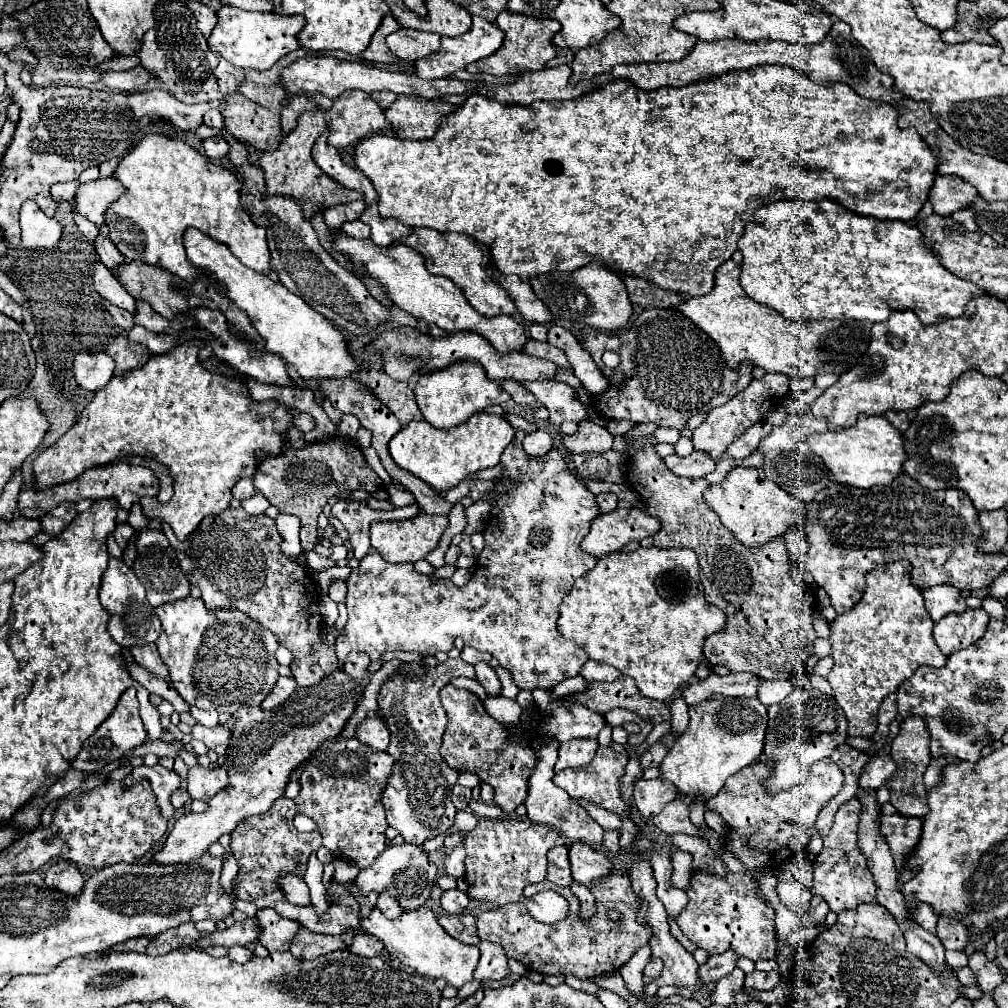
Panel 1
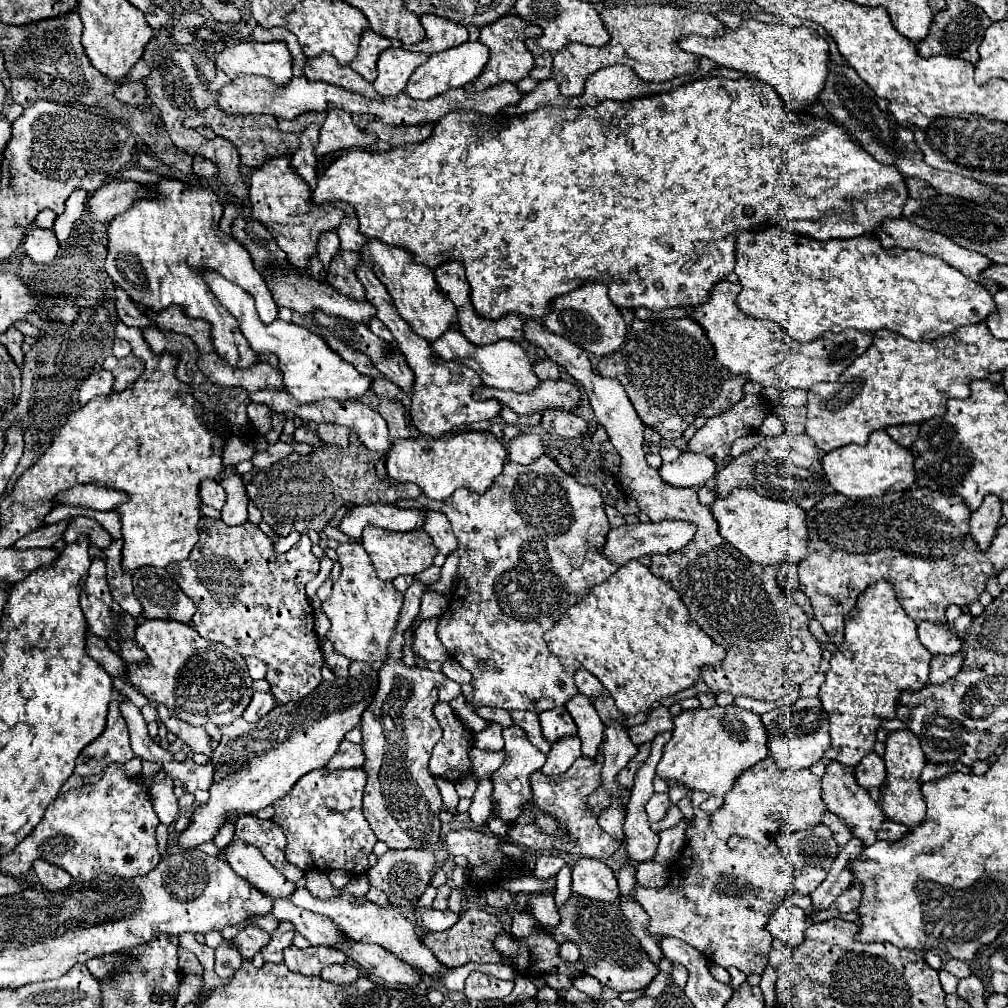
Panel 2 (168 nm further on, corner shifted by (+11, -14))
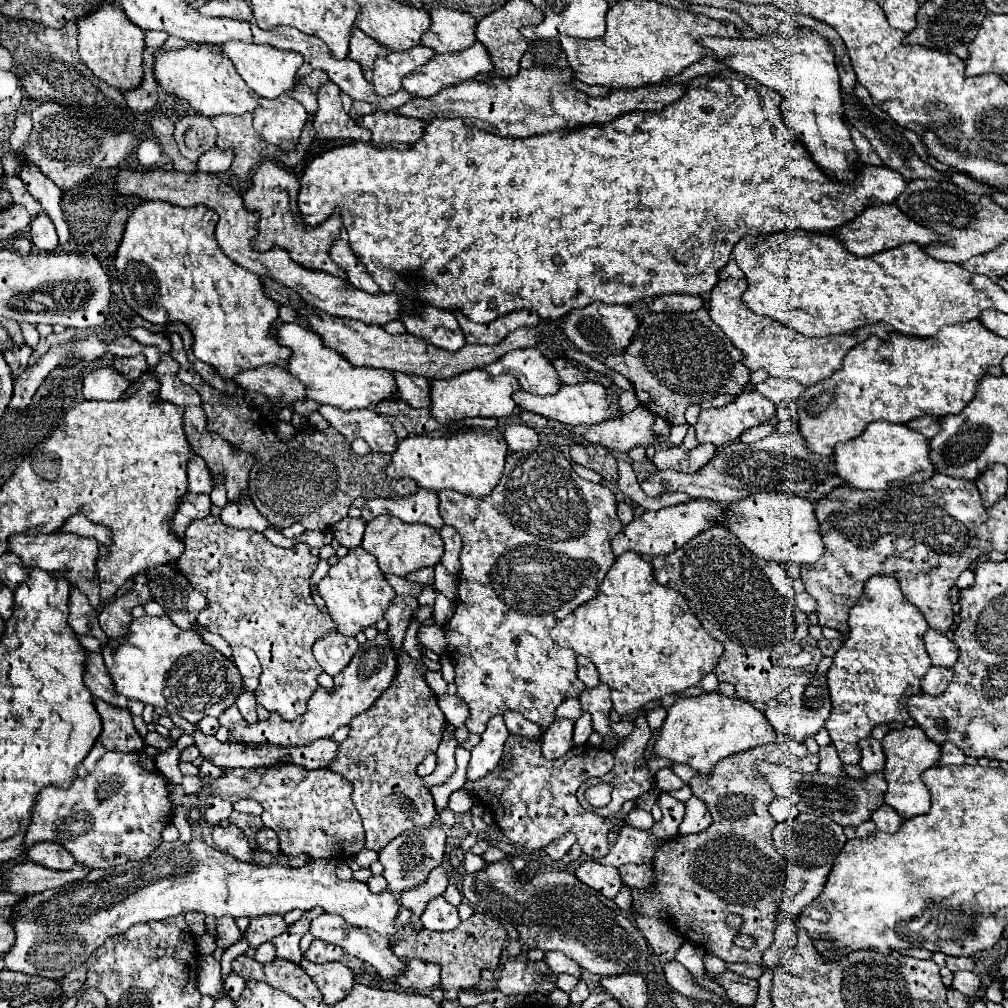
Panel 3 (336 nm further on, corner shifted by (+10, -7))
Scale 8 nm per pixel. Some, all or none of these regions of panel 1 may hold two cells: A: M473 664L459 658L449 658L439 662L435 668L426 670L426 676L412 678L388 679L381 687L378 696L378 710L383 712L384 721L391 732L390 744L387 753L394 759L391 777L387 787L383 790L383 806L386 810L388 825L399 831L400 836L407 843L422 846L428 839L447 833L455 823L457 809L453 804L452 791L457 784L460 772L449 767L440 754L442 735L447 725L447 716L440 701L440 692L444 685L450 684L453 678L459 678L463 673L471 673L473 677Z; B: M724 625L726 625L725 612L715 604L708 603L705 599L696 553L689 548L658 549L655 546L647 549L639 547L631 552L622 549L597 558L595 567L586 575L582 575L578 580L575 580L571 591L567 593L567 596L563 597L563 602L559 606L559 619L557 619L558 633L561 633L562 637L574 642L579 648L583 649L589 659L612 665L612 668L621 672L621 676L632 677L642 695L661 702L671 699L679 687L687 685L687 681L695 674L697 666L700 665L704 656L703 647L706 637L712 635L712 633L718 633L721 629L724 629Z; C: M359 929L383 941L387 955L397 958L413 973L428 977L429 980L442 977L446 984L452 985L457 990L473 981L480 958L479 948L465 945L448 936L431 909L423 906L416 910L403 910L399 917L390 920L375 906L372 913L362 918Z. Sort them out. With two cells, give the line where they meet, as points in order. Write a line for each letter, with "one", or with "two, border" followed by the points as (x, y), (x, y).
A: one
B: one
C: one

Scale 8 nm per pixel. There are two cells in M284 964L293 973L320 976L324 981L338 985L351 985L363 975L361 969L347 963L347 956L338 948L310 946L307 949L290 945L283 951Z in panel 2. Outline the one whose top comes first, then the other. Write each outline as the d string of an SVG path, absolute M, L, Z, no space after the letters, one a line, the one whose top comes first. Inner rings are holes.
M290 945L283 951L284 964L293 973L305 976L320 976L326 966L344 965L347 956L338 948L325 946L310 946L307 949Z
M350 963L326 966L320 972L321 979L338 985L351 985L361 975L363 975L361 969Z

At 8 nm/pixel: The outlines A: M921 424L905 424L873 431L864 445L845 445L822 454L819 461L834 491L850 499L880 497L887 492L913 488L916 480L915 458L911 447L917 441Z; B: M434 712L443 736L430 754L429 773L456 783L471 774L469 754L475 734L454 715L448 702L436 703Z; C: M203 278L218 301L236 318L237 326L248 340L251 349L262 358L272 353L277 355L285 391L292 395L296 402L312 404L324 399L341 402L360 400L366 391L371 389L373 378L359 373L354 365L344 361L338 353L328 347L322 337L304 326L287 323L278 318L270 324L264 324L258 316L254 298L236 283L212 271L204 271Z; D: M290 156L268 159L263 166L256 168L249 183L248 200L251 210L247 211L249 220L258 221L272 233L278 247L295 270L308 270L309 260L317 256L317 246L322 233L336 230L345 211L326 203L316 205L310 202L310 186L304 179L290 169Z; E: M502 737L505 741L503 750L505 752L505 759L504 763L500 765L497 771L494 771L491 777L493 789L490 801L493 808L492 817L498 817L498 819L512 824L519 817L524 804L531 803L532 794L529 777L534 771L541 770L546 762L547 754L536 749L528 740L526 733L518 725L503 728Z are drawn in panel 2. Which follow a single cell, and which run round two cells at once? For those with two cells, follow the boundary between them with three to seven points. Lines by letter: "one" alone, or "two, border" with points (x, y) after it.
A: two, border (884, 430), (897, 442), (910, 448)
B: one
C: one
D: one
E: one

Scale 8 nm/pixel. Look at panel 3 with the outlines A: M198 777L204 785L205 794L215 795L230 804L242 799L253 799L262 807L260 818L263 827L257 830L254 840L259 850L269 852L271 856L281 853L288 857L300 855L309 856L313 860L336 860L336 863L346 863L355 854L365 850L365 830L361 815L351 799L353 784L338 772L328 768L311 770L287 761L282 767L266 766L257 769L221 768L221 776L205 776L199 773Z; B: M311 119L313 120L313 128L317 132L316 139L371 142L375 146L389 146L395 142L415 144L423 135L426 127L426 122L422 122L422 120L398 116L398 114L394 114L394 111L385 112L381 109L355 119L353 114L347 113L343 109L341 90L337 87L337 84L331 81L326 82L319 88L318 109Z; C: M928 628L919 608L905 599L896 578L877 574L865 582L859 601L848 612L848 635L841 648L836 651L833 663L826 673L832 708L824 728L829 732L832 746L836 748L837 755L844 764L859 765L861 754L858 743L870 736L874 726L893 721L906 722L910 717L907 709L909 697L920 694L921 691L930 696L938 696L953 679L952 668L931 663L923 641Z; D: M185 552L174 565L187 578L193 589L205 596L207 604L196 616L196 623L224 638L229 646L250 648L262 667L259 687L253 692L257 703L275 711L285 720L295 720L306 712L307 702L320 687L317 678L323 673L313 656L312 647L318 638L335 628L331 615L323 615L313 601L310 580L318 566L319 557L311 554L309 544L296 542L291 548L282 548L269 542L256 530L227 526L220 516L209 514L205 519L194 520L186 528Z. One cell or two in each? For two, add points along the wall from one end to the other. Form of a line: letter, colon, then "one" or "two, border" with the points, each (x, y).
A: two, border (264, 826), (270, 827), (276, 833), (281, 852)
B: two, border (356, 119), (360, 125), (370, 131), (371, 141)
C: two, border (932, 665), (920, 678), (921, 690)
D: one

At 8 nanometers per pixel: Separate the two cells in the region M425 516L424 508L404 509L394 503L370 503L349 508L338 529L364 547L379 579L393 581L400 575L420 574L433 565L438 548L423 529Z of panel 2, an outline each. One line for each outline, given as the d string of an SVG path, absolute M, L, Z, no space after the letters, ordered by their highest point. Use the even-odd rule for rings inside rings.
M370 503L349 508L338 529L359 542L363 529L368 526L394 532L412 532L423 528L425 516L427 512L424 508L404 509L394 503Z
M368 526L363 529L359 543L368 553L379 579L393 581L400 575L413 576L420 574L433 565L438 548L434 546L432 537L423 528L412 532L394 532L380 527Z

